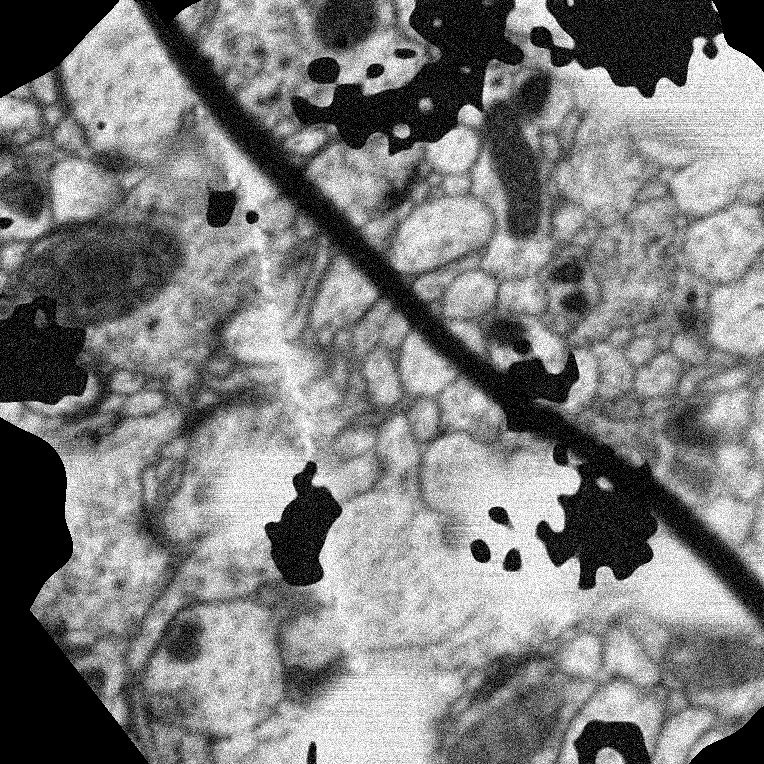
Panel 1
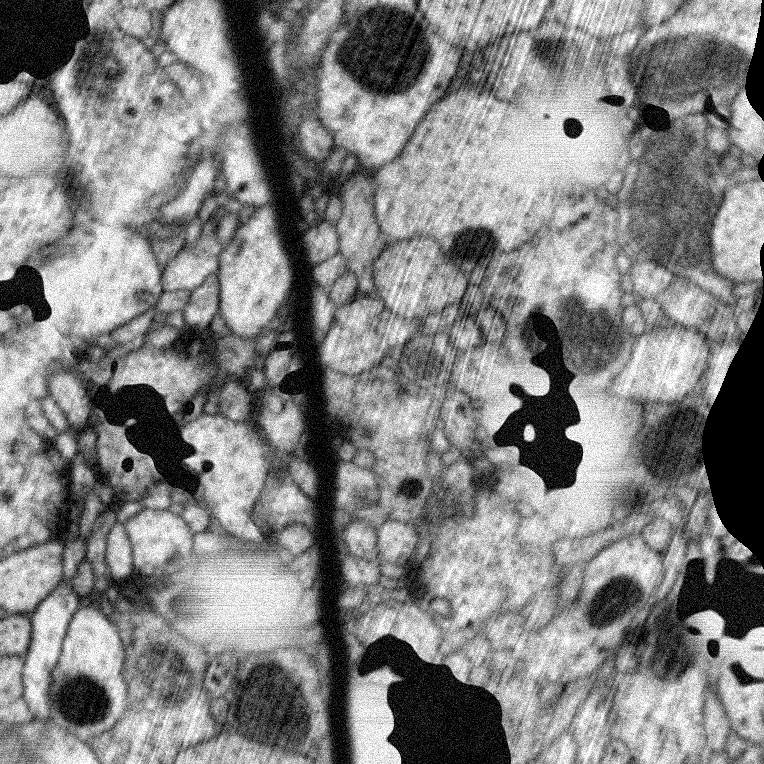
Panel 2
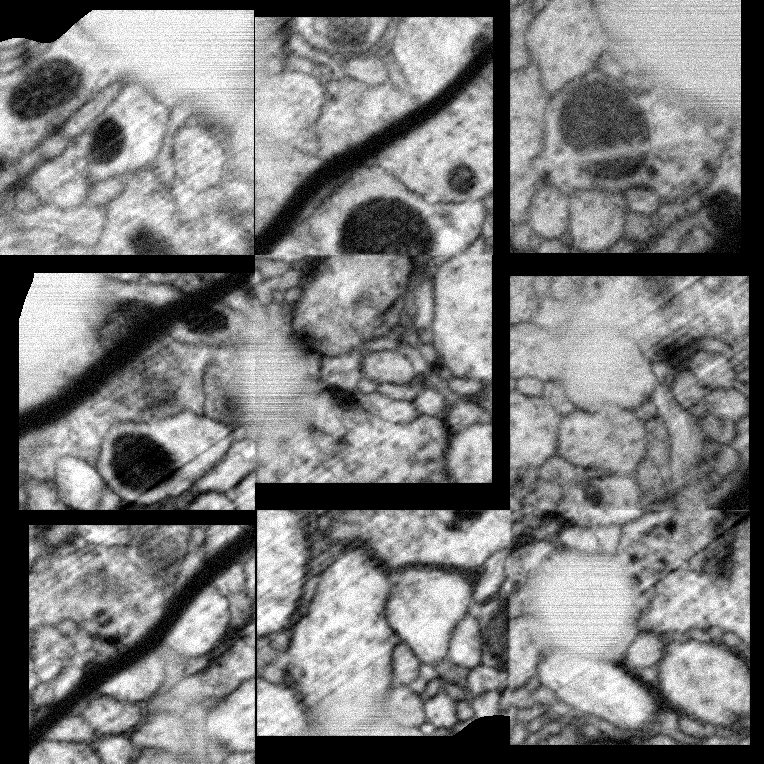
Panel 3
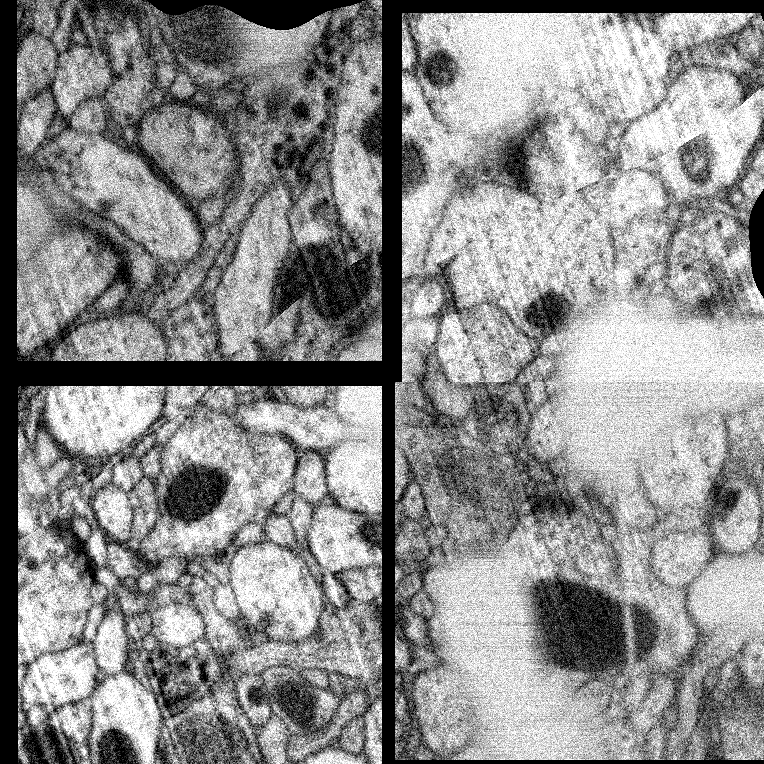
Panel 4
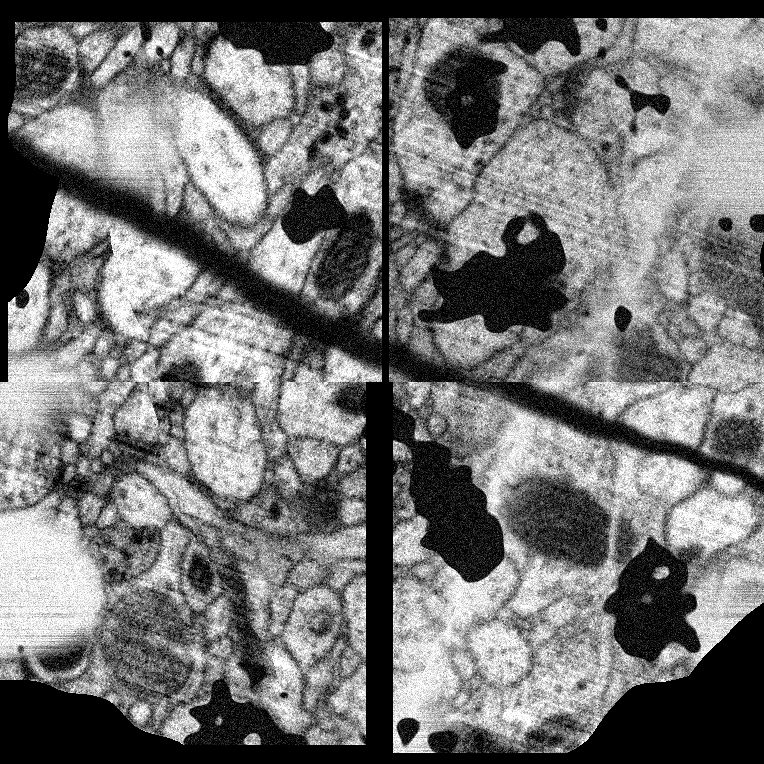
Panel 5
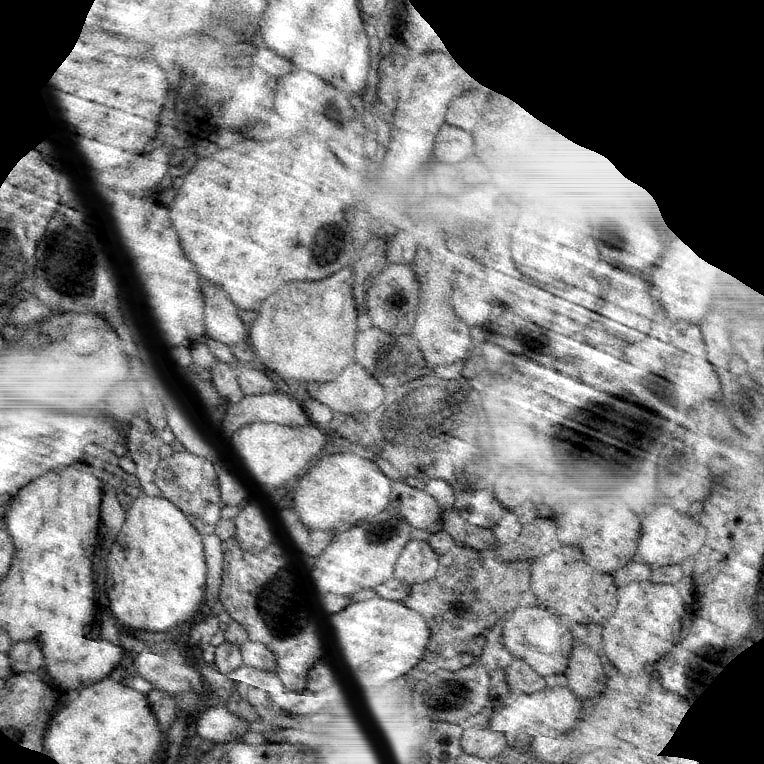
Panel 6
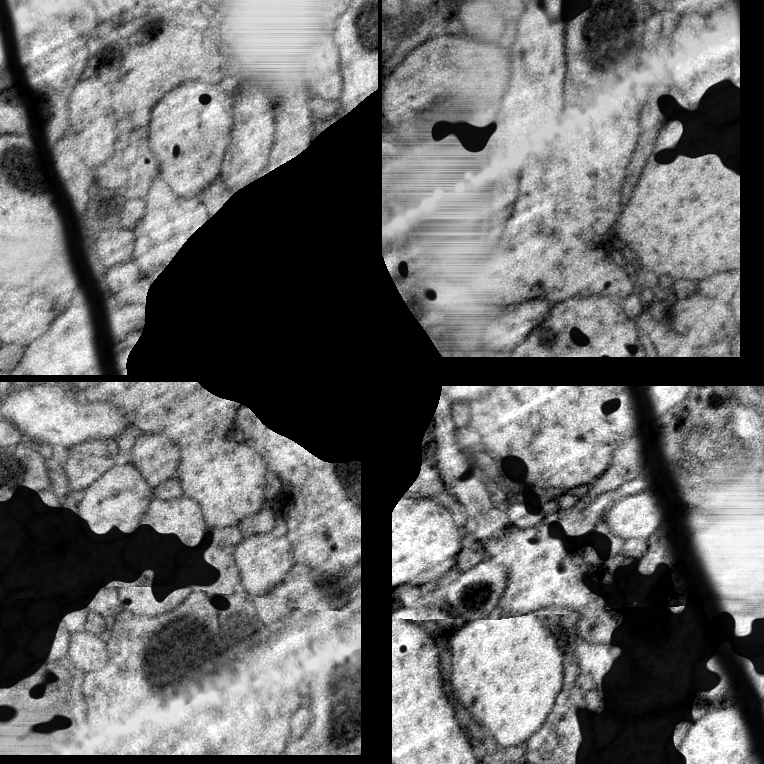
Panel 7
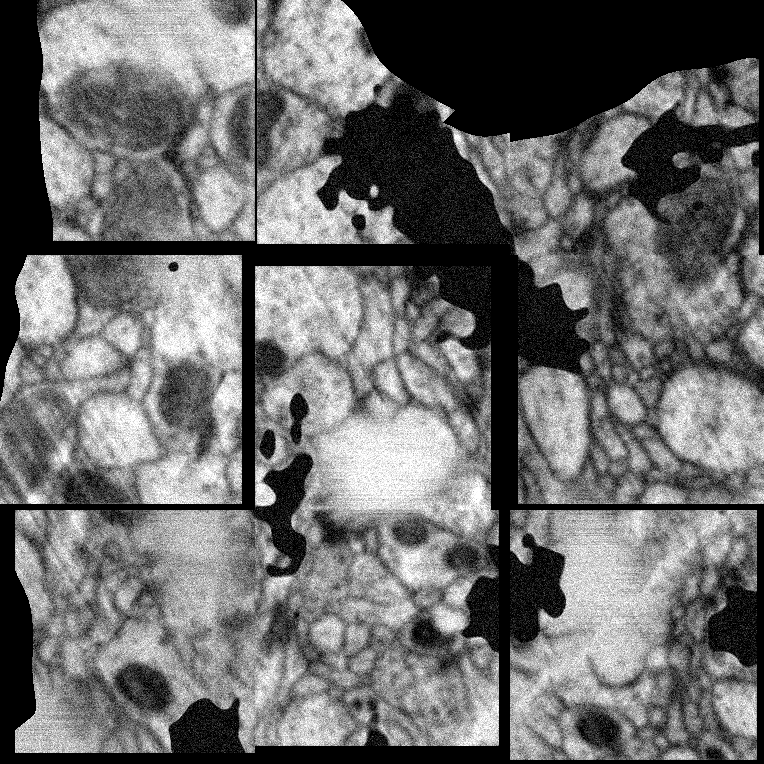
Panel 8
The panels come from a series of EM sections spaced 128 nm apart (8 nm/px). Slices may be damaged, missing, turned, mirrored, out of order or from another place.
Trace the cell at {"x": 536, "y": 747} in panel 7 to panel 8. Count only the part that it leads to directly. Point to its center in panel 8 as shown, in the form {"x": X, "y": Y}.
{"x": 624, "y": 402}

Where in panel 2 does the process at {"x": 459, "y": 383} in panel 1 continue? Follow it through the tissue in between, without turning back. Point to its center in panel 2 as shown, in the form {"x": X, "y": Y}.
{"x": 363, "y": 330}

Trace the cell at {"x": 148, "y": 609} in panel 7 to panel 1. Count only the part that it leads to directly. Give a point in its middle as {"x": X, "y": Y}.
{"x": 748, "y": 316}

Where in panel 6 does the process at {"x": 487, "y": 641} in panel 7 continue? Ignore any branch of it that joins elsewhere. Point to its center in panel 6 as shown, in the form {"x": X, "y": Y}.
{"x": 157, "y": 568}

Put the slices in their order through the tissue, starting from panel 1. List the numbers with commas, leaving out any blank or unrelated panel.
1, 8, 2, 3, 5, 4, 6, 7

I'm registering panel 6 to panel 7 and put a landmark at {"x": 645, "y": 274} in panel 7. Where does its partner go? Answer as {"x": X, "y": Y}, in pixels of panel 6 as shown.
{"x": 189, "y": 161}

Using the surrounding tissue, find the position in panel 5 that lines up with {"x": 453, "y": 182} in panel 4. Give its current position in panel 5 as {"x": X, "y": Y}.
{"x": 517, "y": 116}

